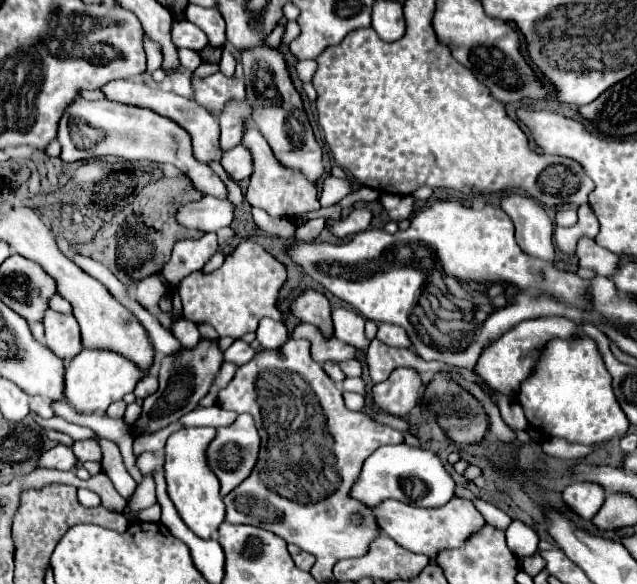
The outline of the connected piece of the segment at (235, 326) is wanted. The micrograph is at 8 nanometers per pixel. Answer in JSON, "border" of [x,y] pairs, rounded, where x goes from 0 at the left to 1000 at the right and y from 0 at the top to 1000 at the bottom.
{"border":[[[386,409],[352,443],[352,454],[345,461],[339,461],[333,467],[305,464],[279,485],[276,498],[279,498],[286,526],[289,526],[289,546],[295,546],[308,557],[327,553],[342,567],[345,577],[377,580],[389,567],[402,567],[405,550],[411,543],[424,543],[424,546],[433,546],[433,550],[449,546],[449,539],[436,529],[436,502],[440,502],[446,481],[449,481],[449,457],[440,447],[433,447],[411,420]]]}

